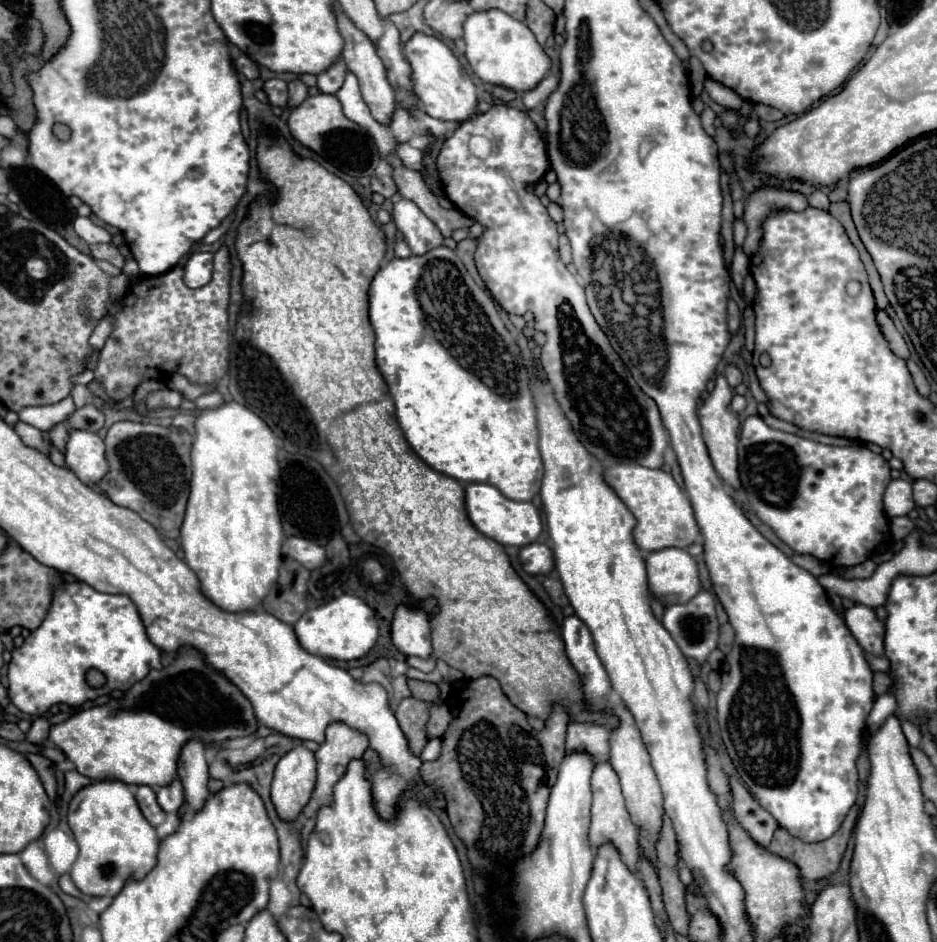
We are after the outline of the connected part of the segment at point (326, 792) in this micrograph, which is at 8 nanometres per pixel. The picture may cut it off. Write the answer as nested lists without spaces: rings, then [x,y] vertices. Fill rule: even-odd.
[[[332,722],[328,728],[326,728],[326,740],[320,744],[320,748],[314,752],[316,756],[316,762],[318,762],[318,782],[316,782],[316,790],[308,802],[308,806],[302,810],[302,816],[310,818],[314,816],[314,812],[324,806],[324,804],[332,804],[332,786],[344,776],[346,772],[346,766],[352,758],[362,758],[364,750],[368,748],[368,738],[366,734],[350,728],[348,724],[344,722]]]

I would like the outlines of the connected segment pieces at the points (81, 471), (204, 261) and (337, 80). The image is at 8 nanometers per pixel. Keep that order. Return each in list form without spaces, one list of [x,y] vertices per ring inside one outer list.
[[[68,430],[68,440],[64,448],[66,468],[72,470],[78,480],[94,486],[108,470],[104,458],[104,442],[98,434],[86,430]]]
[[[196,252],[188,258],[184,266],[184,284],[188,288],[200,288],[212,278],[212,260],[210,252]]]
[[[336,60],[328,70],[324,70],[322,74],[318,74],[318,88],[324,94],[334,94],[346,76],[346,64],[342,60]]]

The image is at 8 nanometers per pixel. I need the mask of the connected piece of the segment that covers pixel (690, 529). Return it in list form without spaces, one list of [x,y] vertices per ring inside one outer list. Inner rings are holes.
[[[614,464],[612,468],[604,470],[604,480],[626,504],[626,508],[634,514],[636,526],[632,536],[640,550],[654,552],[670,546],[686,548],[698,540],[700,530],[694,520],[692,504],[678,488],[672,474],[664,470],[644,468],[640,464]]]

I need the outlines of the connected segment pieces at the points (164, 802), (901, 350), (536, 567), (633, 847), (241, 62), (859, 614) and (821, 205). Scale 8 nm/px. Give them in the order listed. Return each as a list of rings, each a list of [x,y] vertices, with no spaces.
[[[174,778],[172,784],[168,784],[168,786],[156,788],[156,800],[164,812],[176,814],[184,802],[184,790],[182,790],[180,778]]]
[[[880,308],[876,310],[876,322],[878,322],[878,326],[880,326],[880,330],[882,330],[882,334],[884,334],[888,346],[890,346],[890,350],[892,350],[898,358],[910,358],[910,352],[908,352],[908,346],[906,346],[902,334],[894,328],[892,320],[890,320],[890,318],[886,316],[886,312],[880,310]]]
[[[532,542],[528,546],[522,546],[518,558],[522,562],[524,572],[528,572],[528,574],[546,574],[554,568],[552,550],[540,542]]]
[[[602,762],[602,764],[596,764],[594,768],[594,774],[592,774],[592,792],[594,792],[594,800],[592,800],[592,824],[590,824],[590,834],[588,834],[588,840],[590,840],[590,848],[596,852],[596,848],[604,842],[612,842],[622,860],[626,862],[626,866],[636,872],[636,862],[640,858],[640,828],[632,822],[628,810],[626,810],[626,802],[624,802],[624,796],[622,796],[622,790],[620,790],[620,782],[618,782],[618,776],[614,772],[614,768],[610,766],[610,762]]]
[[[240,54],[240,56],[234,60],[234,66],[236,66],[238,74],[244,74],[248,80],[256,80],[256,78],[260,78],[258,64],[254,64],[254,60],[250,60],[246,54]]]
[[[854,604],[844,610],[844,620],[852,636],[868,654],[880,656],[884,652],[884,626],[882,622],[878,622],[872,608]]]
[[[816,190],[816,192],[812,192],[812,194],[808,196],[808,206],[828,212],[828,208],[830,208],[830,200],[828,200],[826,192],[822,192],[822,190]]]

